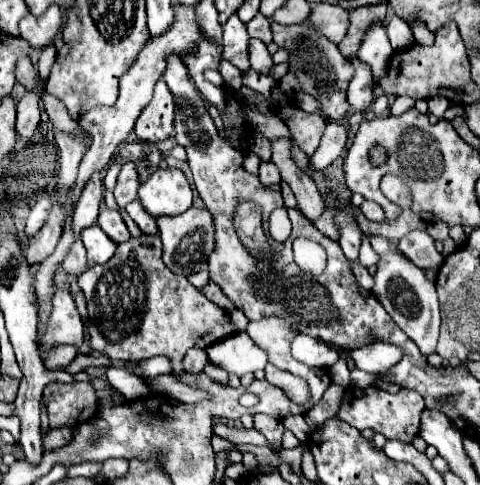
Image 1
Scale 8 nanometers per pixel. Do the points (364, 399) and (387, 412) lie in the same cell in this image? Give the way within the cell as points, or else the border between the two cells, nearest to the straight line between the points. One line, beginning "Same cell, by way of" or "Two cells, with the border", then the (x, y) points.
Same cell, by way of (375, 405)

